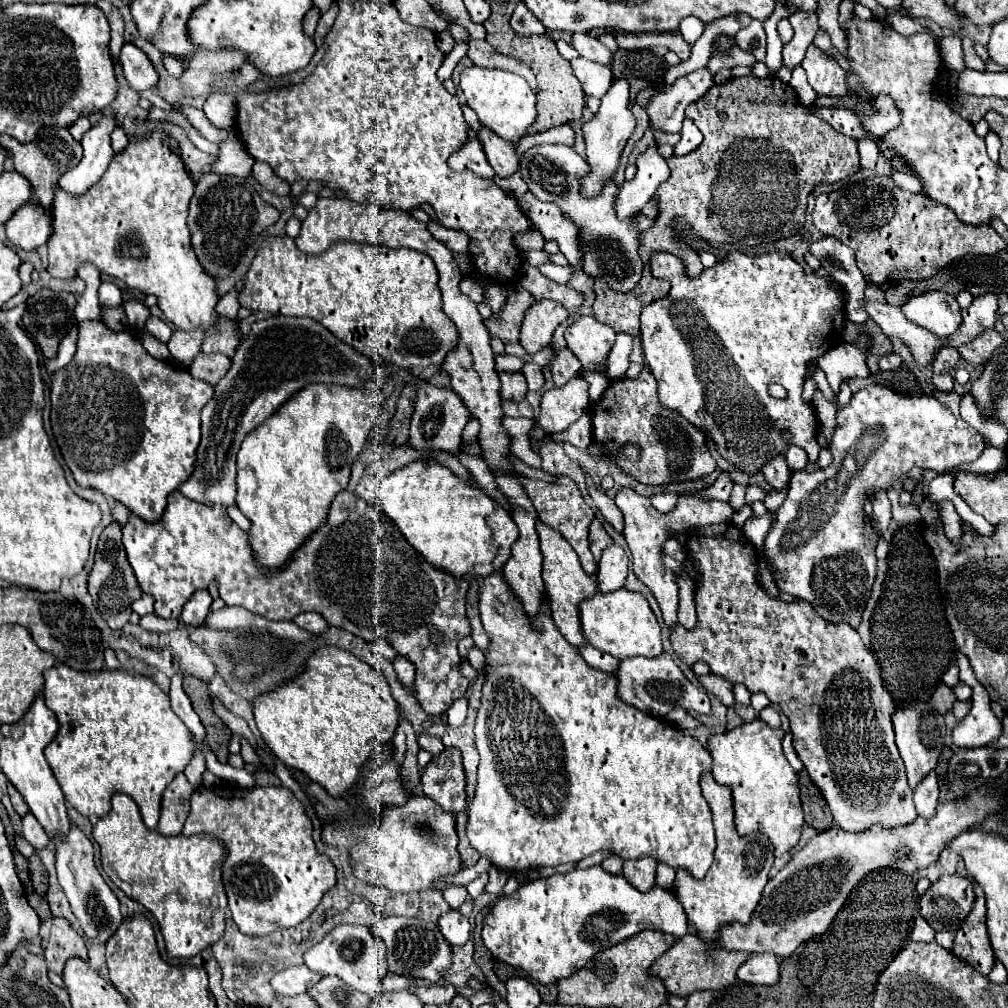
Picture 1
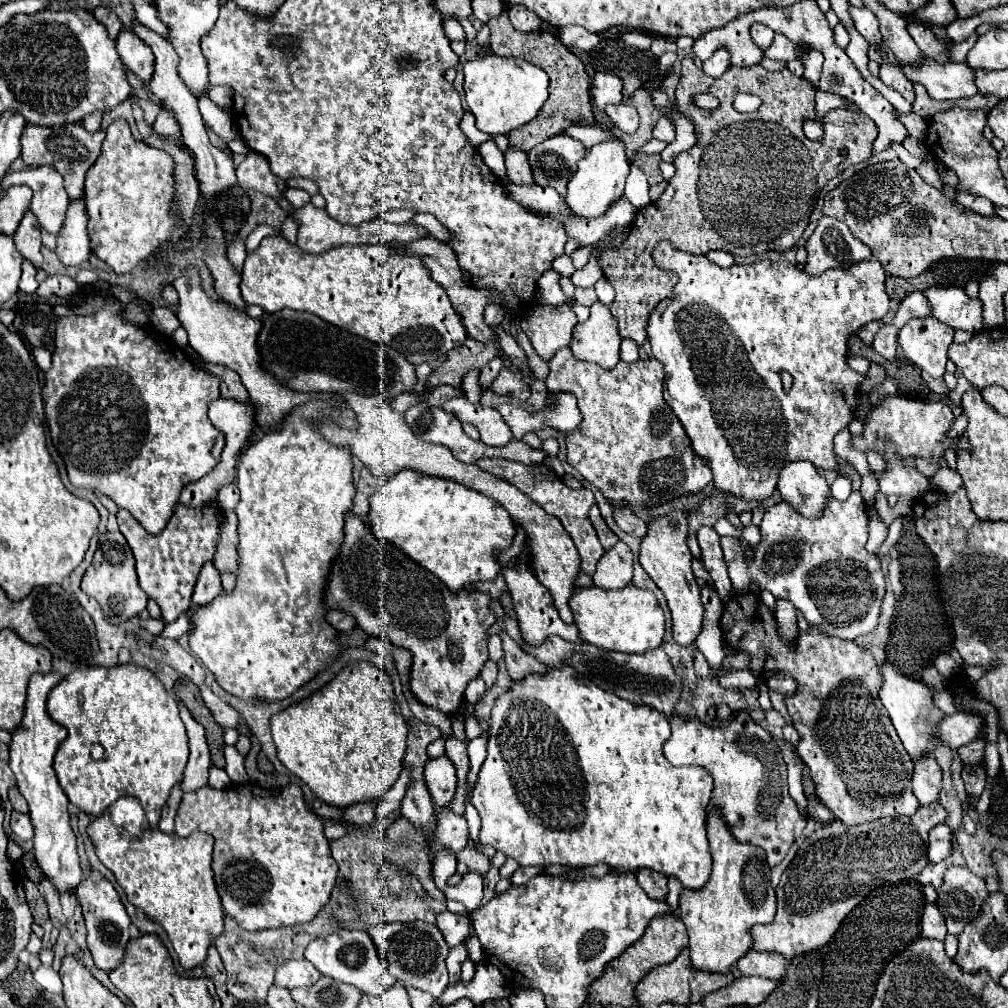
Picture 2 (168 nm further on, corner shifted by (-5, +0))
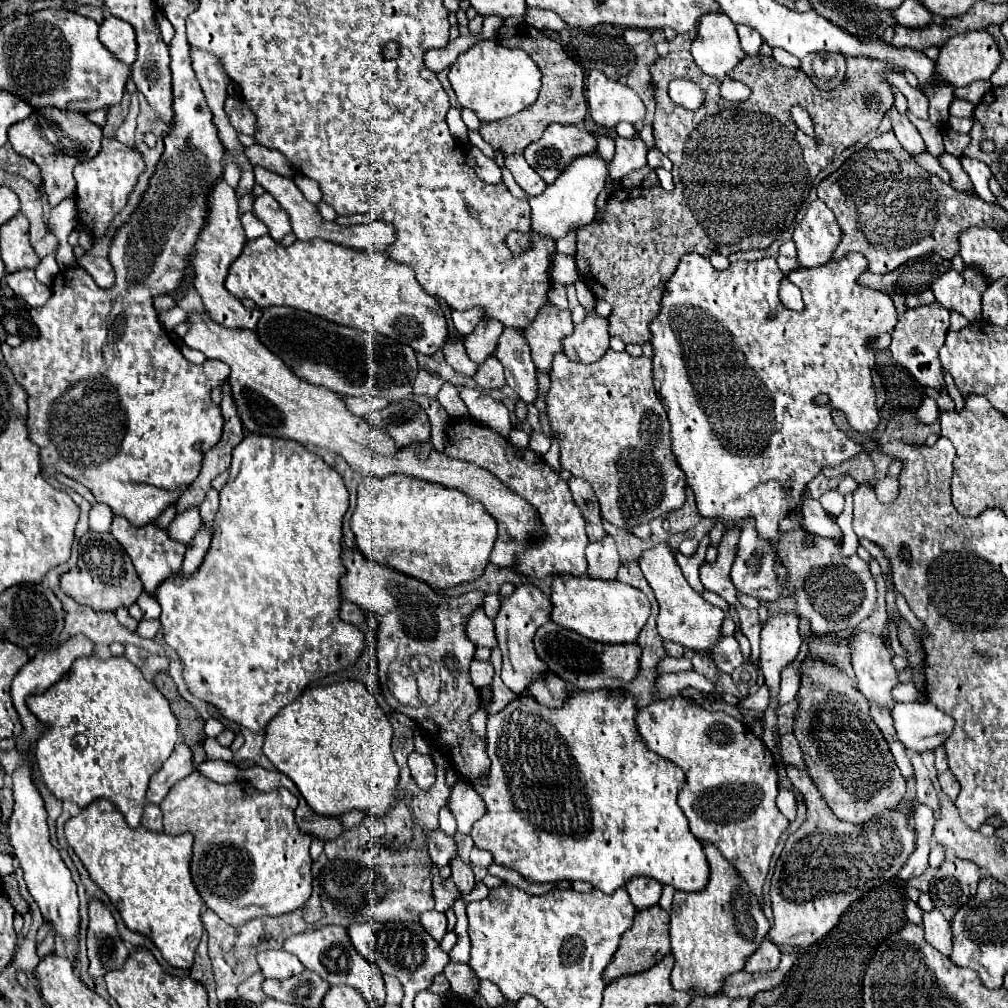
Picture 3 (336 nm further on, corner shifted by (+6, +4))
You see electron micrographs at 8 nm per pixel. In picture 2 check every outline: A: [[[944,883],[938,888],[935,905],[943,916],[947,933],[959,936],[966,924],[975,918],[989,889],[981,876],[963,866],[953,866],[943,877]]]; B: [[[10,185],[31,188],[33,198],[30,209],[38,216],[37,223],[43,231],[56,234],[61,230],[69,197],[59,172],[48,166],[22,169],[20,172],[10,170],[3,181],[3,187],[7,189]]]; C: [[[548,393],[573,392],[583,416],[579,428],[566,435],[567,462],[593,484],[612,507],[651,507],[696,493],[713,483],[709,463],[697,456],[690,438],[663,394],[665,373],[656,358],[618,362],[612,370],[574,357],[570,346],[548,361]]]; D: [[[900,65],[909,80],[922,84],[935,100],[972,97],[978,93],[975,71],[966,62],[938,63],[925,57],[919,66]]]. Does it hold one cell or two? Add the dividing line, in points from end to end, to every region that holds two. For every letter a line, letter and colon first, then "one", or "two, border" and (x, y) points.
A: one
B: one
C: one
D: one

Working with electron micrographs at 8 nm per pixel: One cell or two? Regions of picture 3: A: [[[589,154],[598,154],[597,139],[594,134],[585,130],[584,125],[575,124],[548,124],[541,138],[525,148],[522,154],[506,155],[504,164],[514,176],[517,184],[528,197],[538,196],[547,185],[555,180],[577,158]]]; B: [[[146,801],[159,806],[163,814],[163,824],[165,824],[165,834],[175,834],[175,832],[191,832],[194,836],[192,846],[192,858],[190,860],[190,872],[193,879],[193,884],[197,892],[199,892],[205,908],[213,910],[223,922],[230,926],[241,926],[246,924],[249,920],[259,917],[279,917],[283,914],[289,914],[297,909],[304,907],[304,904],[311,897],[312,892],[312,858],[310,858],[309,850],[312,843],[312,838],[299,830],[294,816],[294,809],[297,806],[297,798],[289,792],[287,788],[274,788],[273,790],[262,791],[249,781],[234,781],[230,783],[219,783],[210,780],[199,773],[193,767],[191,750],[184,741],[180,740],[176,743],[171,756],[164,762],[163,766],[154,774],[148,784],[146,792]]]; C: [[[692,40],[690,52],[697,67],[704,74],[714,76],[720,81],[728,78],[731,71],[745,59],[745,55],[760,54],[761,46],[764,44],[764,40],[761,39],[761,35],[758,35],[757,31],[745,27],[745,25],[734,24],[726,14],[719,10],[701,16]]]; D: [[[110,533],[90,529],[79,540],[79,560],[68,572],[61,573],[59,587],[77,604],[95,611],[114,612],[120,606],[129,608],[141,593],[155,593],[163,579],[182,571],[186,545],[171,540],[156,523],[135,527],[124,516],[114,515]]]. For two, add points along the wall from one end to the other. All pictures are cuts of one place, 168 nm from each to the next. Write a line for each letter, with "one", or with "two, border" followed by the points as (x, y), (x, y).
A: two, border (522, 155), (534, 170), (548, 184)
B: two, border (195, 768), (183, 777), (157, 804)
C: two, border (736, 25), (735, 29), (739, 42), (745, 54)
D: two, border (110, 532), (129, 556), (144, 591)

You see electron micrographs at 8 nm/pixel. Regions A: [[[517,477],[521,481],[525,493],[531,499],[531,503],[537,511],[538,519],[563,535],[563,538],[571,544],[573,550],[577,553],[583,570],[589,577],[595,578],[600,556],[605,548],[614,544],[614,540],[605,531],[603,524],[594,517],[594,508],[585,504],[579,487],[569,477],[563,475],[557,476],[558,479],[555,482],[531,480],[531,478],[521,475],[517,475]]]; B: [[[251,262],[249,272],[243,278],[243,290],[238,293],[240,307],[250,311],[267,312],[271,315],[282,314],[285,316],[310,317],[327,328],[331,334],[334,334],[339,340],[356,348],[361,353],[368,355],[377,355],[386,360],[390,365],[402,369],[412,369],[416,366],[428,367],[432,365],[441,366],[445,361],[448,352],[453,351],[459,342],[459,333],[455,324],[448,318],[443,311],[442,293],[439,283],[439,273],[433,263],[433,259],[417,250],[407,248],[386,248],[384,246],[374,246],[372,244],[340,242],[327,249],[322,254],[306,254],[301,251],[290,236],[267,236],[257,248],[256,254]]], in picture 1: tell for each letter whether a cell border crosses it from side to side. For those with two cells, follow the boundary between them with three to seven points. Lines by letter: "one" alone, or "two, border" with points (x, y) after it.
A: two, border (594, 517), (589, 525), (587, 540), (590, 552), (597, 561)
B: one

